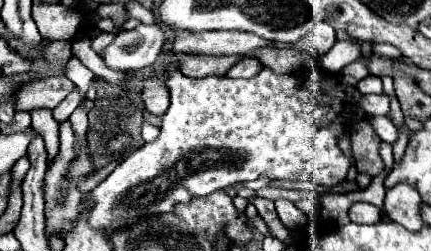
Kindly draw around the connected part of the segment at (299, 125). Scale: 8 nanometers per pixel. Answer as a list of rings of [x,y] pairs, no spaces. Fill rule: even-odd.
[[[171,53],[163,55],[163,65],[167,71],[167,85],[171,87],[171,105],[163,115],[161,135],[133,151],[105,181],[85,195],[83,207],[89,199],[95,201],[91,209],[91,225],[95,229],[111,233],[113,227],[129,227],[145,215],[167,213],[177,203],[187,203],[195,195],[211,195],[217,189],[259,177],[317,183],[323,187],[333,187],[345,179],[351,163],[337,143],[339,135],[347,131],[347,119],[339,113],[337,99],[323,93],[317,85],[319,71],[325,75],[323,69],[307,67],[305,73],[295,71],[293,75],[275,75],[269,67],[265,67],[251,79],[191,79],[177,71]]]

